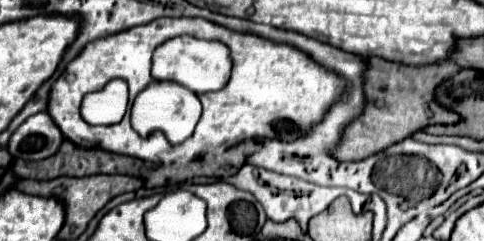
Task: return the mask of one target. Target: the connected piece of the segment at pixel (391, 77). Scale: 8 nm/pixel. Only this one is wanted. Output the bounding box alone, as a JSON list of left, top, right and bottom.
[335,59,459,161]

